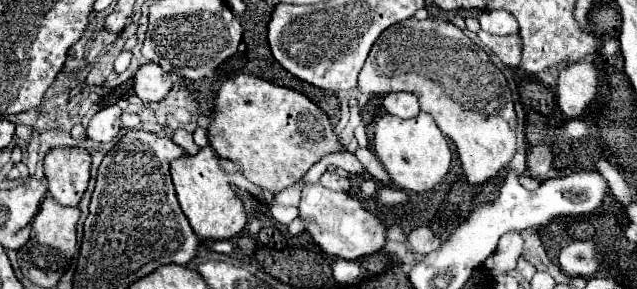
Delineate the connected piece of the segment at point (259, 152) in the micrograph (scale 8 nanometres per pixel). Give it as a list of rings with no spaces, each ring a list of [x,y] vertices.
[[[244,73],[220,87],[208,137],[218,157],[240,165],[250,183],[274,195],[302,179],[324,155],[342,149],[326,113],[306,95]]]

